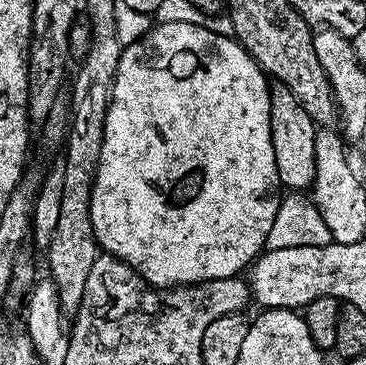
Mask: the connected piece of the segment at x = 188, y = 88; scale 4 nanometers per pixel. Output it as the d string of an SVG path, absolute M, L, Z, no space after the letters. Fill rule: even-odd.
M159 23L153 25L146 36L121 49L118 72L112 85L112 99L106 112L102 152L96 165L96 182L92 185L90 196L90 224L94 228L97 247L103 253L120 259L145 278L149 286L157 288L192 286L206 280L234 278L261 257L281 197L282 187L274 164L274 144L270 136L270 79L235 37L227 38L198 24Z

